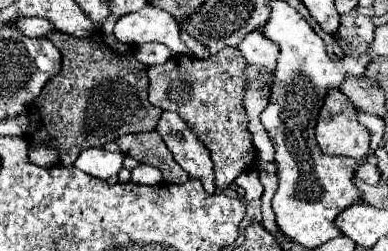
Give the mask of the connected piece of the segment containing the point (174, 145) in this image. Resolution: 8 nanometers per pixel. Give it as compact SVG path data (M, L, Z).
M164 111L156 131L162 135L166 147L172 151L176 163L192 177L200 179L206 193L214 193L214 173L212 173L212 159L210 153L202 147L202 141L178 119L178 115Z

